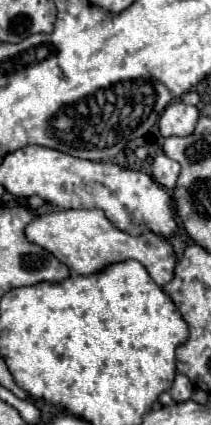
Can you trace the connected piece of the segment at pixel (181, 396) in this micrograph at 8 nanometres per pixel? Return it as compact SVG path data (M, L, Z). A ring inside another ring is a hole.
M177 373L175 381L173 381L173 387L171 387L171 391L169 391L171 397L173 397L173 401L177 401L177 403L189 401L189 399L191 399L191 391L193 391L193 385L189 383L189 379L187 379L185 375Z

